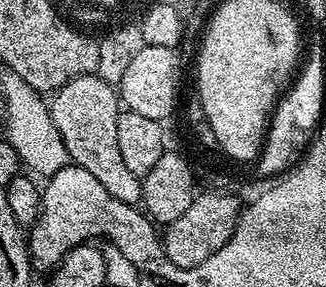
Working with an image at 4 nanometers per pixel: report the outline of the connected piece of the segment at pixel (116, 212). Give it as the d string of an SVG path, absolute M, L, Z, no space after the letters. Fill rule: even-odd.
M73 163L67 164L53 173L45 184L46 189L44 185L41 190L42 210L28 229L30 264L35 270L53 271L62 262L64 255L68 255L68 251L98 239L94 237L103 237L106 243L118 249L139 271L148 267L148 263L163 260L164 241L155 222L141 208L113 198L104 189L103 183L84 168Z

